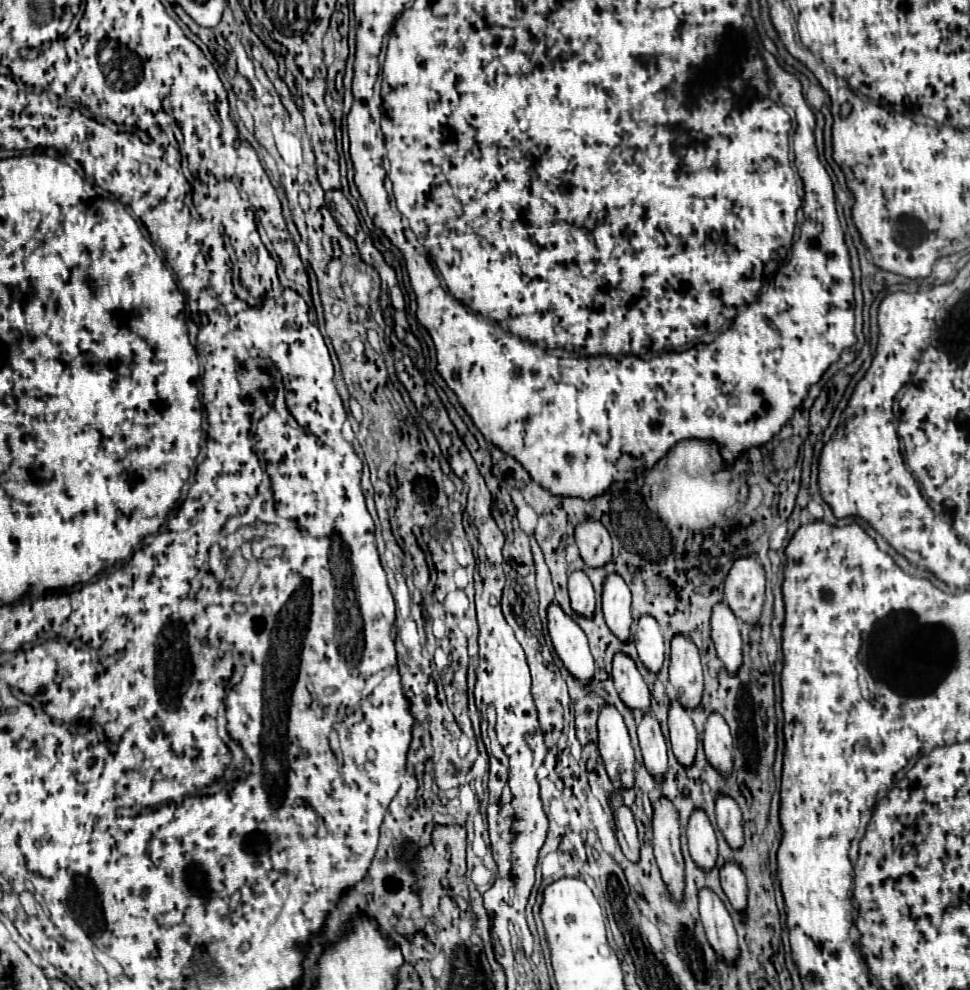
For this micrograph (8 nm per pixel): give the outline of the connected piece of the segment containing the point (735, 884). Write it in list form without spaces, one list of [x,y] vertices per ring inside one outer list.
[[[726,861],[720,869],[720,881],[726,897],[736,911],[746,907],[746,875],[734,861]]]

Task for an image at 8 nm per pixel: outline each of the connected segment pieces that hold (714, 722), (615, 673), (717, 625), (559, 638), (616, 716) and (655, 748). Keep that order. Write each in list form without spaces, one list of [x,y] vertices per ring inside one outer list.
[[[710,713],[704,733],[702,733],[702,743],[706,751],[706,759],[712,767],[720,769],[722,773],[730,773],[732,769],[732,735],[728,729],[728,723],[720,713]]]
[[[616,653],[612,661],[612,679],[620,699],[634,711],[650,711],[650,689],[644,683],[636,663],[626,653]]]
[[[724,601],[716,603],[712,609],[712,641],[716,645],[718,657],[722,659],[724,667],[730,673],[736,673],[736,669],[742,665],[742,639],[740,639],[740,627],[738,619],[728,609]]]
[[[556,601],[548,605],[548,631],[564,667],[580,683],[588,683],[594,673],[594,661],[588,649],[586,633],[570,615],[560,609],[560,605],[556,605]]]
[[[604,705],[598,717],[598,747],[610,777],[618,777],[624,787],[634,783],[634,751],[620,711]]]
[[[652,713],[638,715],[638,739],[644,765],[654,777],[662,777],[666,773],[666,739]]]

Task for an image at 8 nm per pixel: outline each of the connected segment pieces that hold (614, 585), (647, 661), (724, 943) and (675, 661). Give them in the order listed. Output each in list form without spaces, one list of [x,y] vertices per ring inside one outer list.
[[[610,573],[602,587],[602,609],[606,625],[618,639],[628,639],[632,615],[630,615],[630,589],[618,573]]]
[[[642,615],[636,623],[636,649],[648,671],[658,671],[664,663],[664,641],[660,625],[652,615]]]
[[[708,887],[698,891],[698,901],[700,901],[700,919],[710,945],[726,963],[736,961],[738,957],[736,931],[724,901]]]
[[[678,633],[672,637],[670,683],[678,693],[678,701],[686,709],[692,709],[700,703],[700,697],[702,697],[700,651],[694,645],[694,641],[684,633]]]

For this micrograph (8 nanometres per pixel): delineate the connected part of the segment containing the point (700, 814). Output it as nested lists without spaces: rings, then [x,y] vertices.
[[[694,809],[686,827],[686,835],[688,835],[688,849],[696,865],[700,865],[702,869],[712,869],[716,863],[718,845],[706,811]]]

